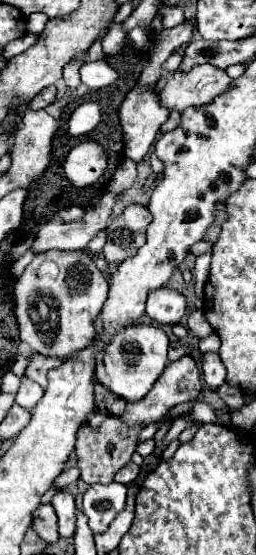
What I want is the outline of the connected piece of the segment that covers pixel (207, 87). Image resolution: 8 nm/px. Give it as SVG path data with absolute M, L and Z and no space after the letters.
M197 65L189 73L173 73L167 85L161 89L161 103L177 113L183 109L209 105L219 93L225 93L231 87L231 77L213 67L213 65Z

